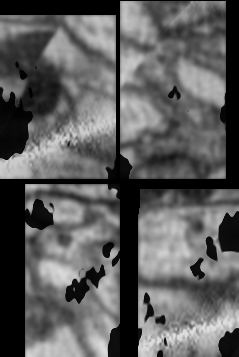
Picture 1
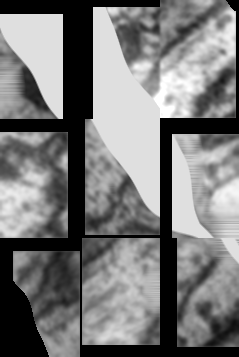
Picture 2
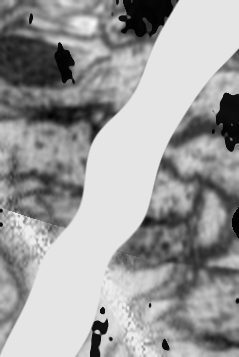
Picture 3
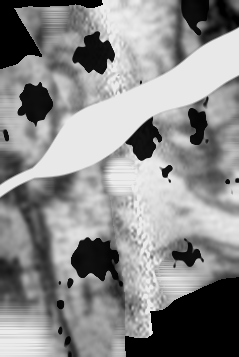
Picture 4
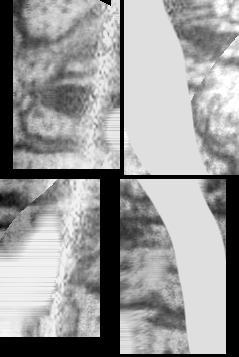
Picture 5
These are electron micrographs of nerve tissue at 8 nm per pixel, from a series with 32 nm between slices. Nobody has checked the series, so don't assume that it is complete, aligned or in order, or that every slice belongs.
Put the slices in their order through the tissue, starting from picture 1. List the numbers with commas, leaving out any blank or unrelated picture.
1, 3, 4, 2, 5

